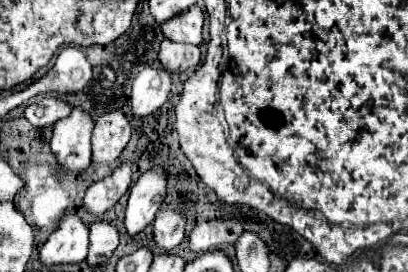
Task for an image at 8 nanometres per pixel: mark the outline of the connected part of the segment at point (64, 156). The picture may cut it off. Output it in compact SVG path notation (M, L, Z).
M75 106L71 116L59 120L53 128L51 150L63 170L81 174L91 164L91 132L95 120L81 106Z

